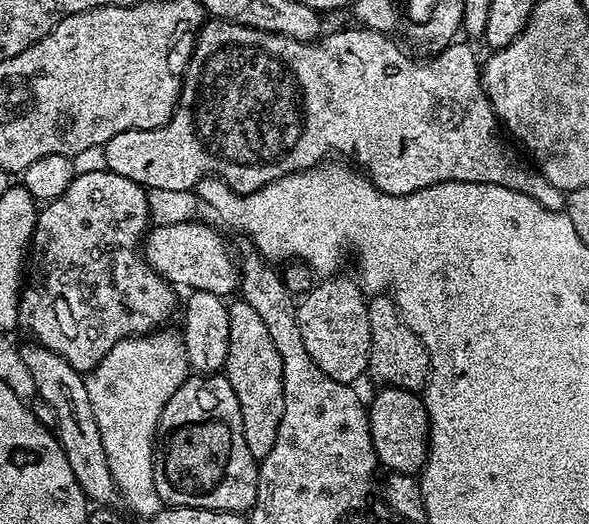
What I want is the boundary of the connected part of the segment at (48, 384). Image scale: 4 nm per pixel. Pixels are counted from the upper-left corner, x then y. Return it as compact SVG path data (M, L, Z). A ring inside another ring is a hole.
M28 342L20 348L22 362L26 362L26 370L30 370L30 378L34 378L36 396L54 410L58 417L58 426L54 435L60 441L66 454L66 462L70 462L70 470L74 470L74 478L78 478L78 486L82 486L85 496L96 506L108 506L117 499L114 478L106 462L102 450L102 436L98 434L98 422L94 422L94 410L90 406L90 394L86 390L86 379L70 362L40 344Z

